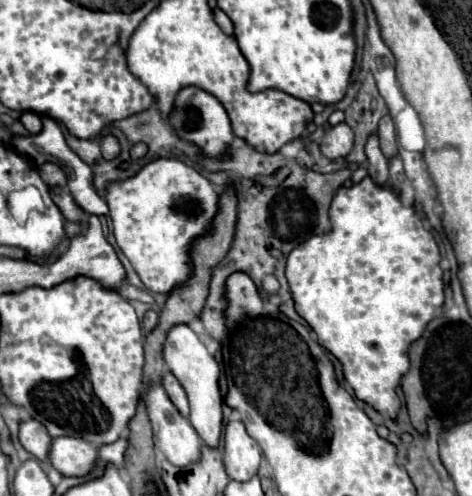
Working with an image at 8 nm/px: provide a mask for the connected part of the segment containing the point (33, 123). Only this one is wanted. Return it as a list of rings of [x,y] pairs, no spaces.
[[[22,113],[20,121],[22,121],[22,125],[24,125],[30,133],[38,133],[38,131],[42,129],[42,121],[40,121],[40,117],[38,117],[36,113]]]

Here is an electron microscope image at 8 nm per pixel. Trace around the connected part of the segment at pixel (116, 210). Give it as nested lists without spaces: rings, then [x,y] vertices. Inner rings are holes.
[[[160,157],[136,175],[108,183],[104,201],[110,207],[118,247],[150,291],[170,293],[174,285],[190,277],[190,243],[210,229],[218,203],[218,193],[206,177],[180,159]]]

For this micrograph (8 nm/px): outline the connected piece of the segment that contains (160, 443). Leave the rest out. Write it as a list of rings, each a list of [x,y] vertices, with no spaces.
[[[160,383],[152,385],[150,391],[146,393],[146,407],[148,407],[148,417],[150,417],[152,429],[154,429],[154,445],[160,447],[160,451],[166,455],[166,459],[172,465],[178,465],[180,469],[186,469],[186,467],[194,465],[196,461],[200,461],[202,441],[200,441],[198,433],[194,431],[190,421],[178,413],[178,409],[172,405],[172,401],[168,399],[168,395],[164,393]]]

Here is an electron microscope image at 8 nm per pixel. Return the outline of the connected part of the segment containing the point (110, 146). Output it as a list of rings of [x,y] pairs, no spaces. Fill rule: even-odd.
[[[104,137],[102,139],[102,155],[104,155],[104,159],[112,159],[112,157],[116,157],[120,153],[120,145],[118,145],[118,141],[114,139],[114,137]]]

